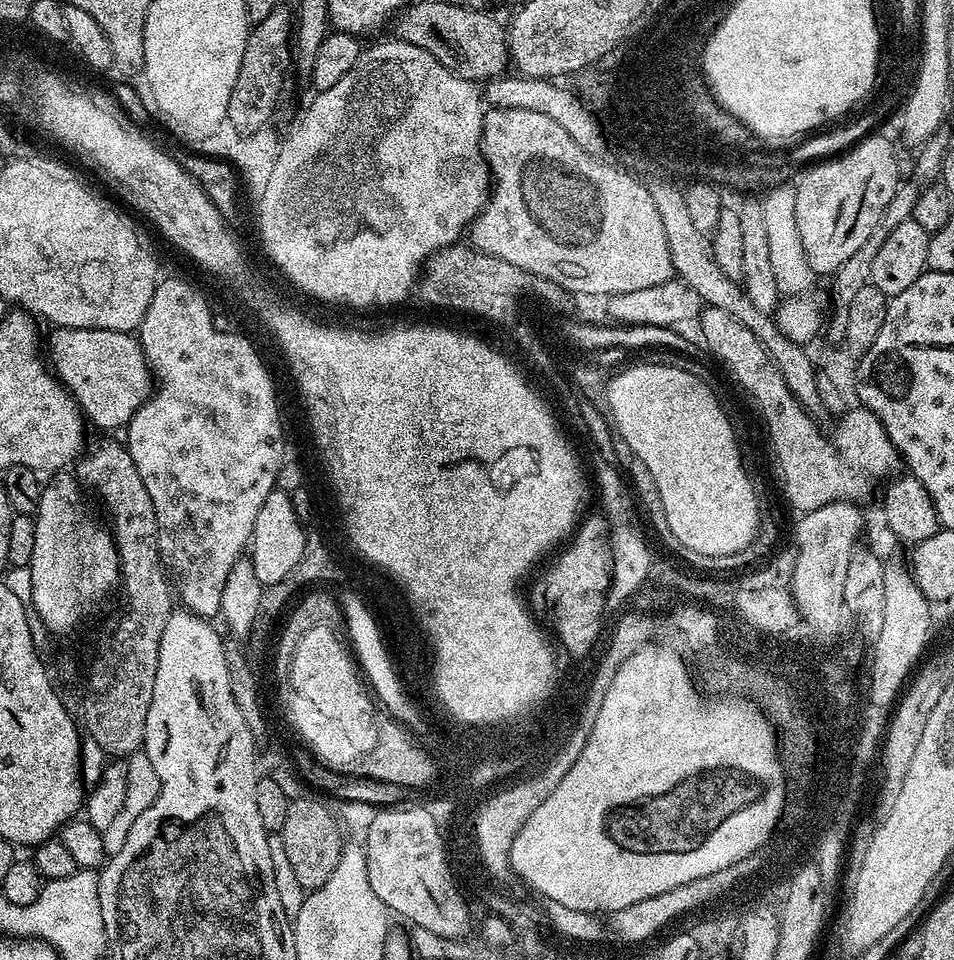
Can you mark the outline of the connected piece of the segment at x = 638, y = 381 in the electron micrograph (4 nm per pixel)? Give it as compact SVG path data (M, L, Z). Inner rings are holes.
M636 362L633 368L624 368L616 377L607 381L607 399L606 408L610 413L611 423L615 431L626 440L627 445L633 450L639 467L648 472L654 480L654 486L657 487L658 497L662 502L662 508L665 510L666 520L669 523L670 530L674 532L674 538L682 546L688 547L692 551L697 551L702 555L732 555L735 552L742 551L755 541L758 531L756 498L758 493L757 486L752 485L752 480L748 477L748 472L744 469L744 460L740 457L740 448L736 430L728 418L725 405L720 405L716 401L716 396L700 381L701 377L694 372L687 372L681 368L676 368L673 364L657 364L655 362Z

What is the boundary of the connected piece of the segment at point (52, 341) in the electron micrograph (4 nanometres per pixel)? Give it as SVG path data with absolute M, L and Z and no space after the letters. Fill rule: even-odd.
M53 327L51 331L46 336L47 363L75 398L87 423L123 429L154 392L154 377L139 339L118 330Z

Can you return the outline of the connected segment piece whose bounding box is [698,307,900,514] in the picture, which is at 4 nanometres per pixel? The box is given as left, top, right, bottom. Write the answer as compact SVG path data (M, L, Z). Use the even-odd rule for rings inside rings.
M705 307L698 317L699 324L709 350L728 367L729 374L752 395L753 402L760 407L760 412L764 415L764 424L768 427L768 440L772 443L772 452L776 455L777 466L780 467L784 496L788 499L790 507L797 508L797 513L813 512L835 500L849 502L868 500L875 494L876 483L879 480L884 482L897 475L896 464L899 463L900 452L894 446L894 442L890 442L882 422L870 409L863 406L855 406L856 408L852 409L849 407L839 417L840 425L837 426L832 440L827 440L820 433L819 426L812 421L815 420L813 413L807 412L786 386L778 366L770 358L762 342L758 342L758 338L754 338L754 334L750 334L750 330L746 330L746 326L742 326L742 322L734 318L734 314L726 314L726 310Z

